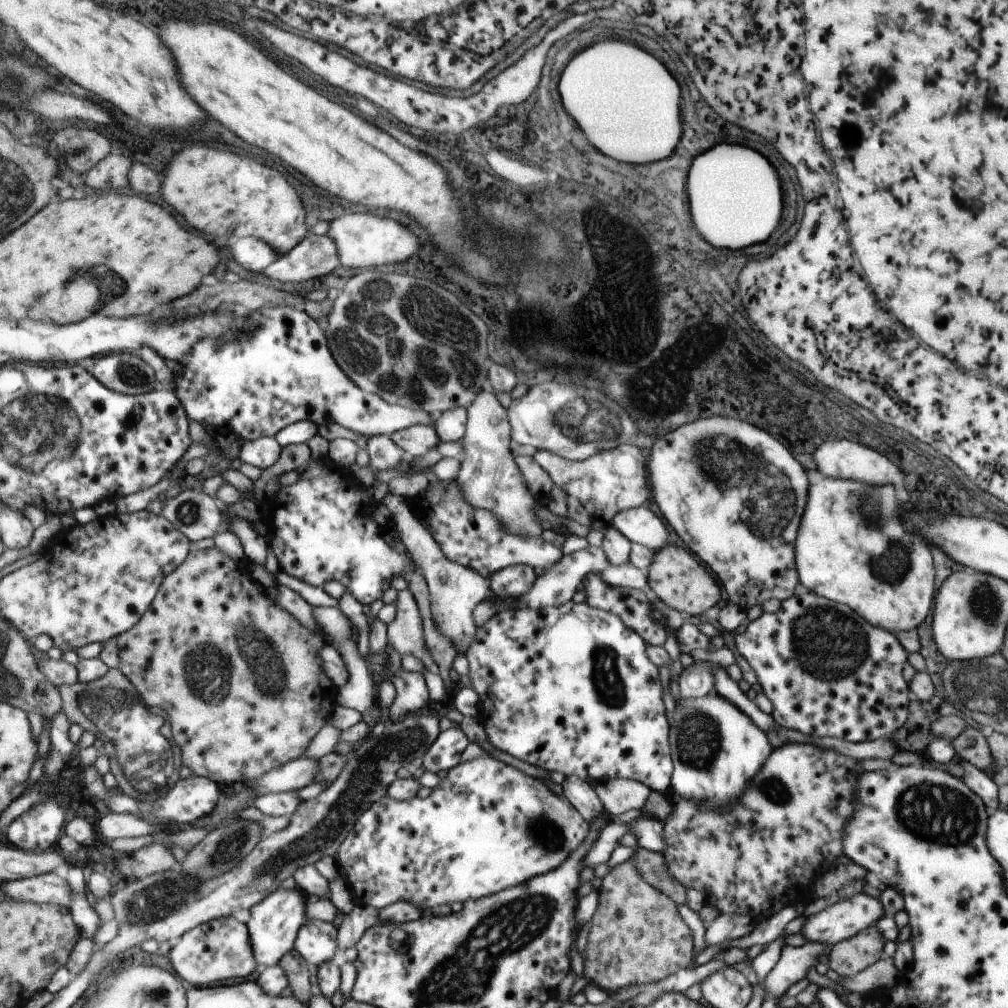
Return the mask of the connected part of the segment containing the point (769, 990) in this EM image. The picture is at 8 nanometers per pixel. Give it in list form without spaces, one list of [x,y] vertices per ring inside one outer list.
[[[806,942],[800,947],[784,945],[778,964],[764,978],[764,998],[780,998],[794,984],[800,983],[808,971],[814,968],[821,956],[828,955],[832,946]]]

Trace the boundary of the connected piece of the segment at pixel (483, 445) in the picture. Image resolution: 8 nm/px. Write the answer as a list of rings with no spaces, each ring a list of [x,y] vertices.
[[[482,390],[473,404],[467,406],[467,418],[466,434],[461,438],[464,452],[455,478],[456,484],[462,486],[462,494],[466,494],[466,502],[470,502],[470,506],[492,510],[506,530],[513,534],[541,536],[546,526],[540,525],[534,514],[537,499],[530,492],[524,472],[510,451],[513,428],[509,411],[498,404],[493,393]]]

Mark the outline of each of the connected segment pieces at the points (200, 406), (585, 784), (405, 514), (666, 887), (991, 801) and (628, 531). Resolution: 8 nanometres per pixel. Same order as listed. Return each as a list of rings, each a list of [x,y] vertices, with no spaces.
[[[269,303],[253,312],[248,320],[258,324],[254,338],[240,338],[238,344],[236,340],[208,338],[206,342],[198,342],[198,346],[194,346],[194,354],[186,358],[182,372],[173,370],[177,395],[185,403],[189,417],[206,428],[215,426],[220,435],[238,434],[246,441],[255,441],[262,437],[276,437],[285,428],[302,421],[316,422],[320,426],[337,422],[366,439],[390,436],[417,424],[434,426],[436,419],[428,412],[394,406],[381,396],[362,390],[338,364],[330,348],[327,331],[322,330],[318,320],[314,320],[308,312]]]
[[[568,775],[562,785],[566,798],[577,807],[588,824],[592,824],[598,818],[598,814],[604,813],[600,798],[587,780],[582,780],[576,775]]]
[[[389,492],[384,496],[382,503],[390,510],[392,526],[398,531],[398,538],[405,543],[416,560],[419,572],[426,579],[430,611],[436,629],[452,642],[458,653],[465,655],[478,632],[478,627],[472,618],[474,608],[490,596],[488,580],[482,578],[472,568],[446,560],[438,543],[406,505],[406,499]]]
[[[638,846],[630,860],[646,884],[654,886],[661,893],[668,894],[668,898],[672,898],[676,904],[686,905],[687,888],[670,876],[662,853],[655,853]]]
[[[960,760],[960,763],[963,769],[961,778],[969,785],[970,790],[981,796],[985,806],[989,808],[989,815],[994,814],[1000,803],[998,801],[999,786],[992,780],[993,776],[964,760]]]
[[[648,507],[631,508],[613,518],[613,527],[620,530],[633,544],[661,551],[670,545],[664,522]]]

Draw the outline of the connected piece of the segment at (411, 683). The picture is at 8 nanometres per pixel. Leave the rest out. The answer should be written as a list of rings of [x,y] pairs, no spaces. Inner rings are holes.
[[[406,665],[396,671],[391,679],[395,686],[395,699],[390,706],[390,720],[401,722],[405,715],[412,715],[428,704],[428,687],[420,672],[412,672]]]

